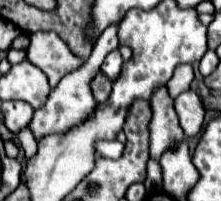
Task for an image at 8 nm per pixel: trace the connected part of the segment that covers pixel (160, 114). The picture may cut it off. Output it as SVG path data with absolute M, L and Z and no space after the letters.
M160 87L152 97L152 121L150 121L150 155L160 159L160 155L174 143L184 139L184 131L178 123L174 111L174 101L166 87Z

